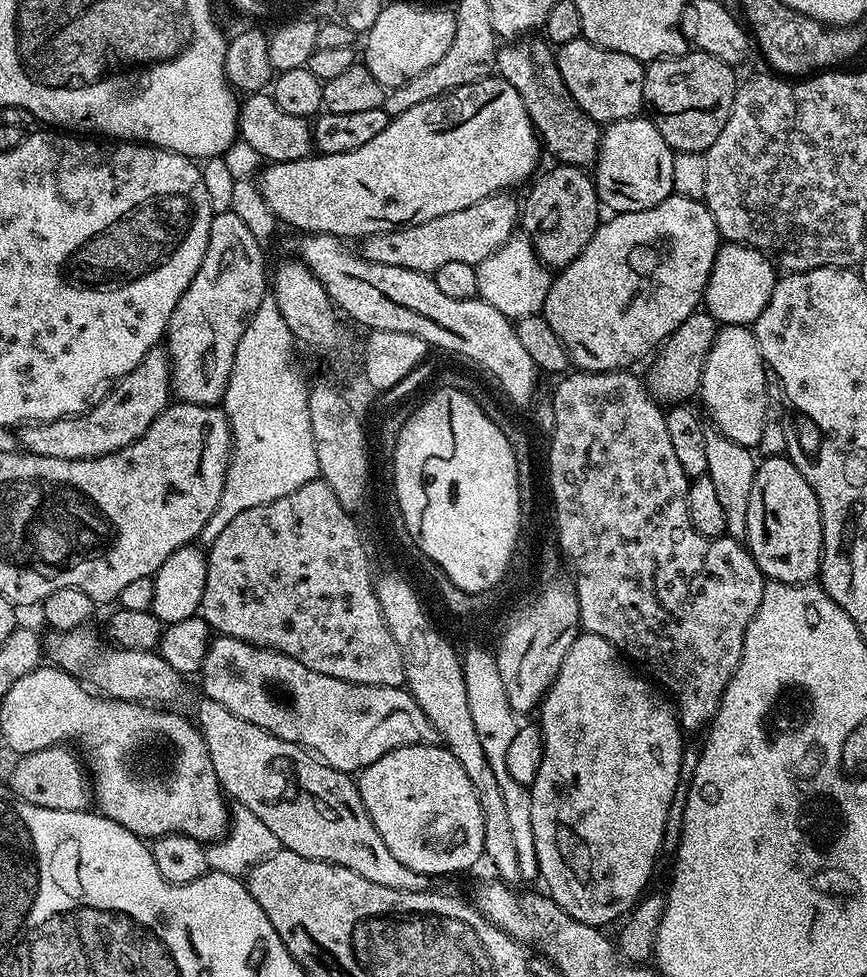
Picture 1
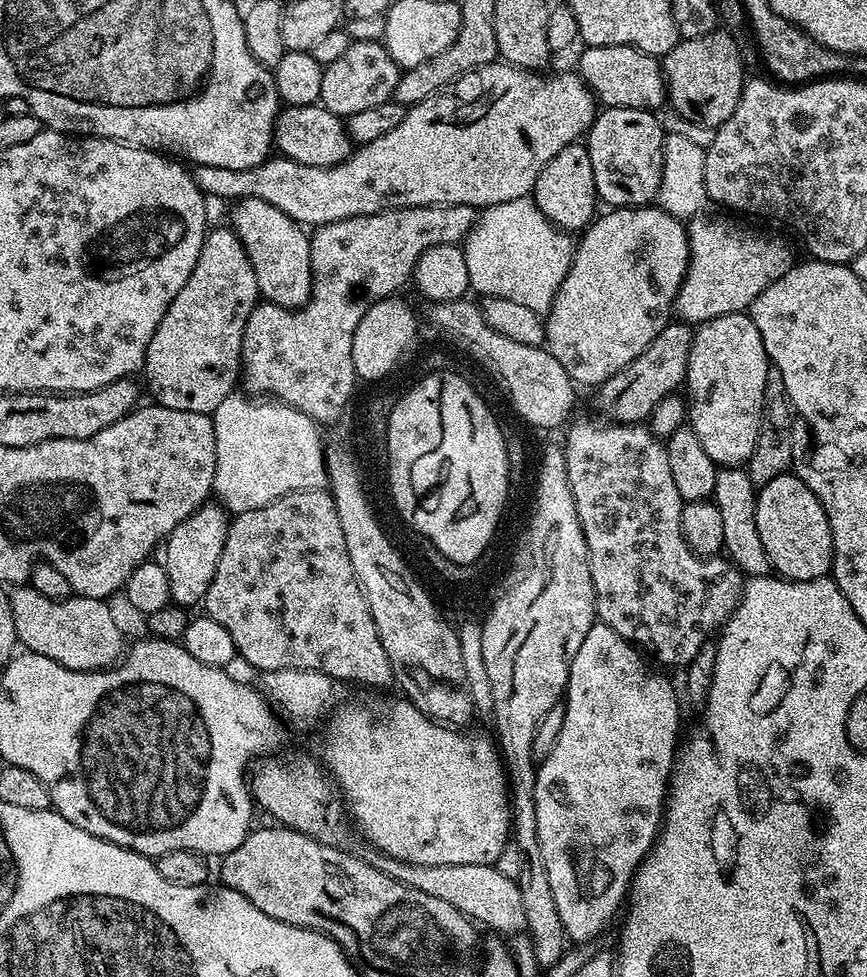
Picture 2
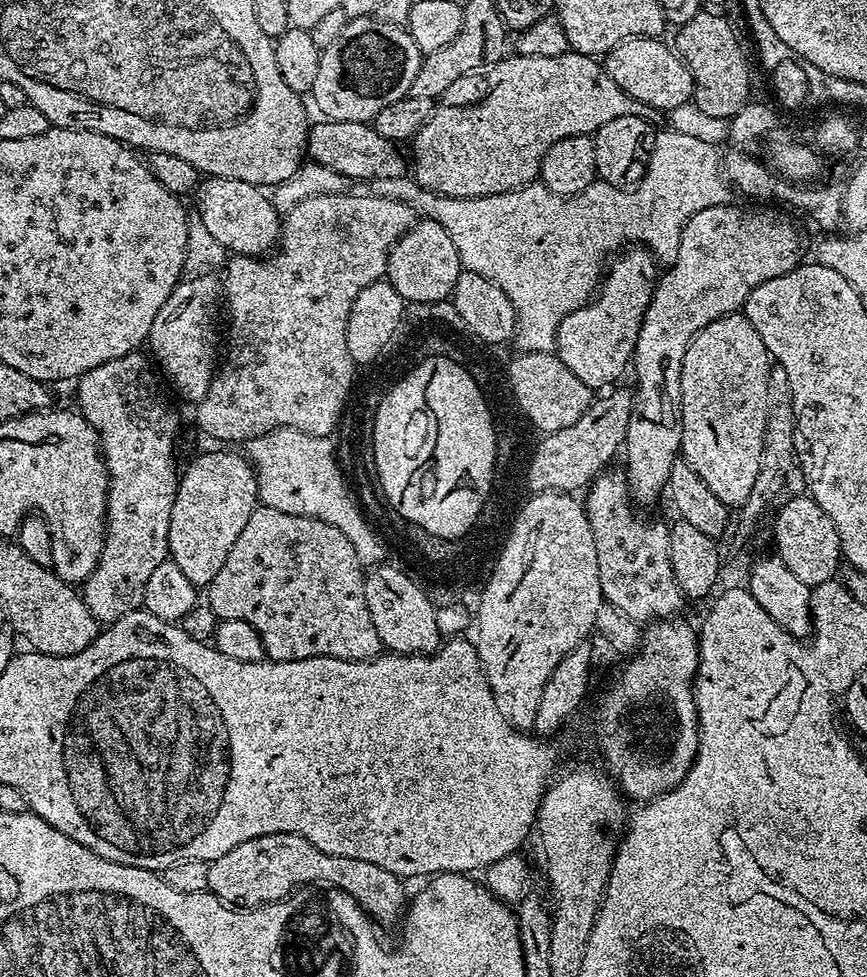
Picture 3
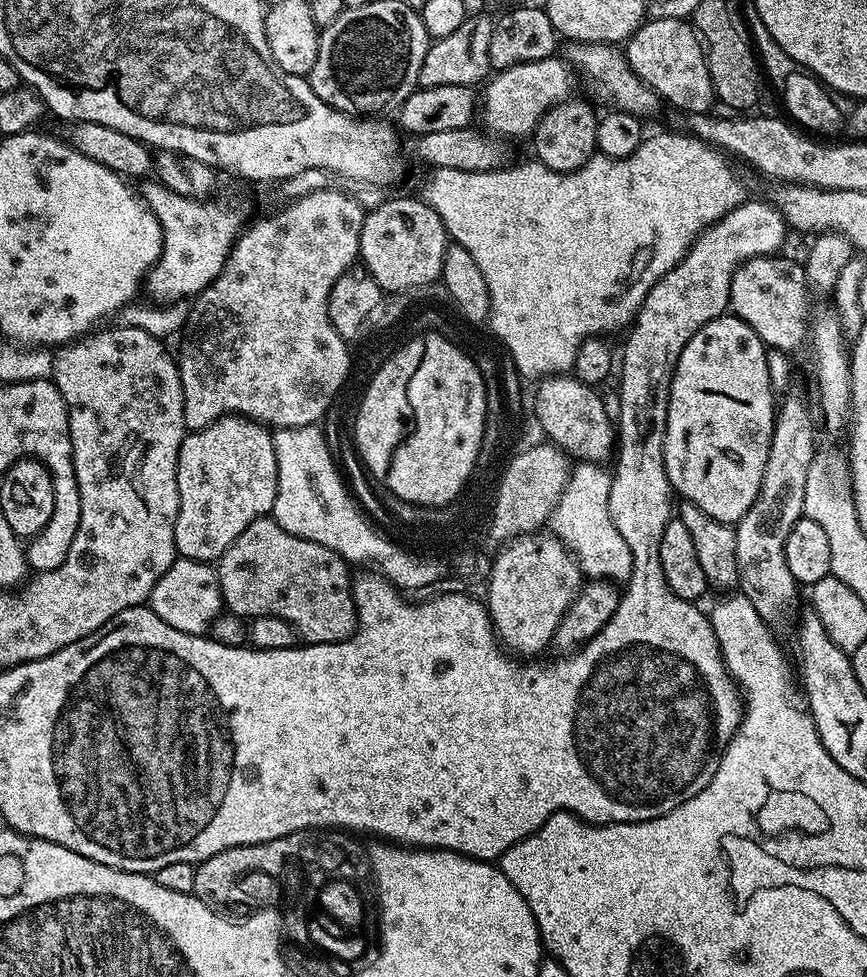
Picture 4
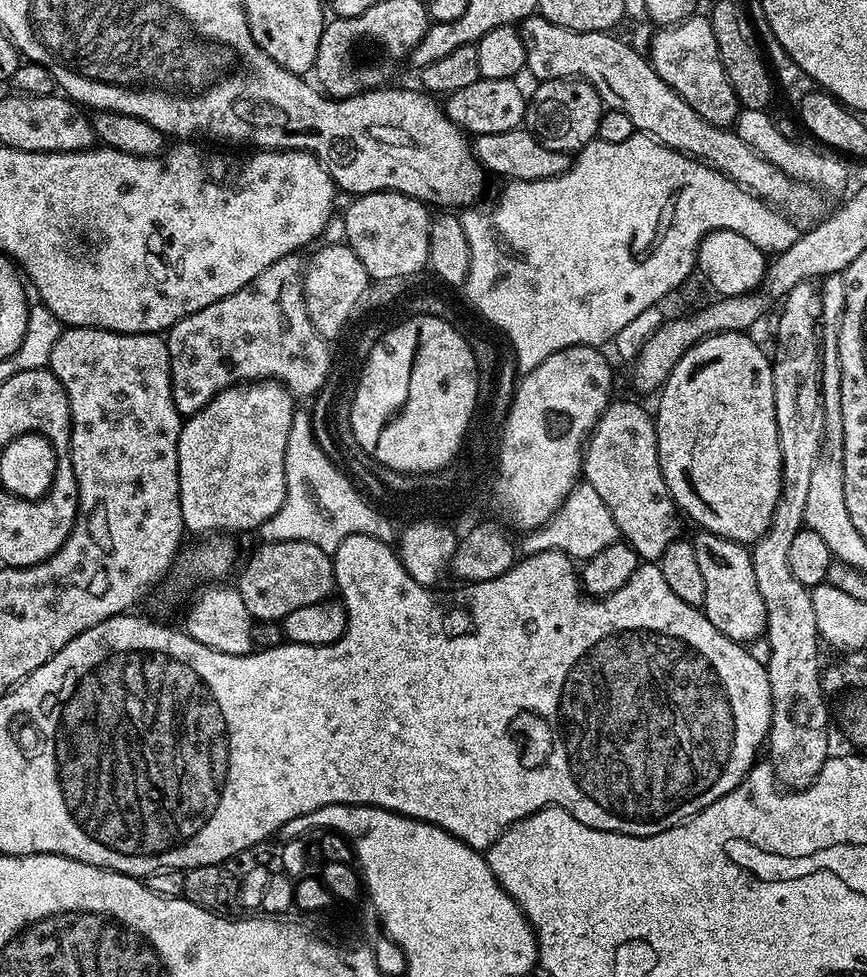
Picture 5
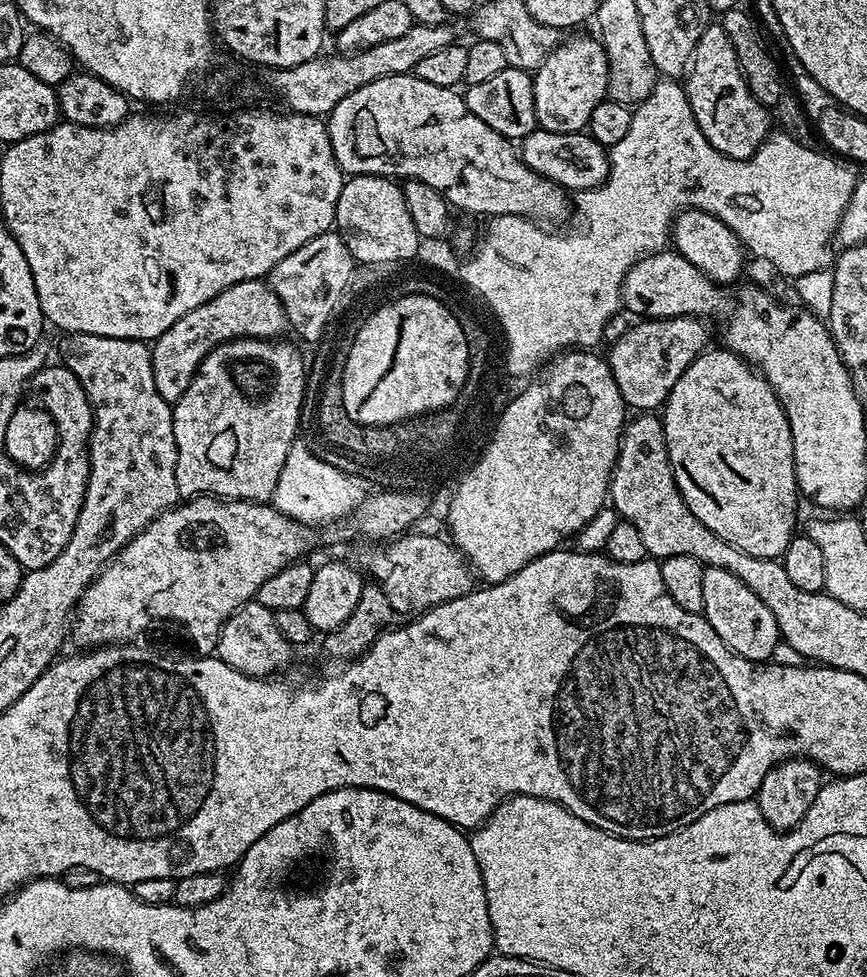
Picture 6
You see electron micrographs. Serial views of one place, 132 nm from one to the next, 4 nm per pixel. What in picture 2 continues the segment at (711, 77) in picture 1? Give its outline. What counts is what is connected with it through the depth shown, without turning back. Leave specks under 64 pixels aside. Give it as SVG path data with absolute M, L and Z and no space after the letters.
M717 30L689 40L681 38L677 40L674 50L662 57L662 67L667 103L670 108L672 104L673 110L682 119L689 120L692 124L701 124L707 130L715 130L722 122L726 122L726 118L730 118L730 114L734 114L734 106L738 106L738 98L746 83L746 75L744 76L744 60L740 57L740 48L730 33Z

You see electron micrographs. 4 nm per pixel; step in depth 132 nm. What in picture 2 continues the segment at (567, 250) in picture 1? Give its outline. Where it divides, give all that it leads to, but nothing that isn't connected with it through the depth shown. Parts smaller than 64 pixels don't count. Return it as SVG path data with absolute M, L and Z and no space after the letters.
M577 142L558 150L558 154L554 154L554 158L550 158L546 166L542 166L542 174L538 174L531 195L536 201L538 210L542 210L544 217L557 228L569 234L576 234L587 228L598 212L594 166L590 166L587 147Z

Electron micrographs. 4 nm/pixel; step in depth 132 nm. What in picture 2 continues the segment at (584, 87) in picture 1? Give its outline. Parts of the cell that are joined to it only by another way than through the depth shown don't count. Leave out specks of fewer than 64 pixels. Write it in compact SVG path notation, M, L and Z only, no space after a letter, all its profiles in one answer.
M630 46L583 49L578 75L604 108L660 110L666 104L666 85L661 61Z

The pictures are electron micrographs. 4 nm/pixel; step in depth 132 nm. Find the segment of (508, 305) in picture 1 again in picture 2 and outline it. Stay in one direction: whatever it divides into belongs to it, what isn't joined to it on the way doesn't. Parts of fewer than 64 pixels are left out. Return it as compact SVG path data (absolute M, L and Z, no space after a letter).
M523 196L483 209L464 237L462 247L473 293L480 292L481 297L497 296L544 314L570 270L574 240L544 217L535 199Z

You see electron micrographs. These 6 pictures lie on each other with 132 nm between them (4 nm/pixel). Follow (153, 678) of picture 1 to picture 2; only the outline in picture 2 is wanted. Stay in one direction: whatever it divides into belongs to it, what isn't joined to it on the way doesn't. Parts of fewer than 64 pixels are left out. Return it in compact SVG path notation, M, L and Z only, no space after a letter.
M20 586L11 593L12 617L16 627L16 638L27 651L42 654L70 670L96 672L99 668L113 667L126 651L124 636L120 633L120 624L112 613L108 600L95 600L72 594L67 599L51 600L44 597L31 586Z

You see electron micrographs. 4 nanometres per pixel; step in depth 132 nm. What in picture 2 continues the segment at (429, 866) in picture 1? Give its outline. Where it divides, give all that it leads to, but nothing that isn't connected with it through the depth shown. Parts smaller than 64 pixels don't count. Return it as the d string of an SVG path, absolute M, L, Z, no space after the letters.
M399 698L393 704L388 704L384 712L375 716L368 708L360 704L348 704L345 708L337 707L327 721L328 733L324 736L324 756L322 763L328 769L337 788L342 793L342 799L350 816L356 819L356 824L368 835L368 840L385 857L398 860L406 864L491 864L503 852L510 840L510 827L513 825L513 813L510 807L509 782L506 779L505 763L501 757L499 747L484 736L459 736L457 729L452 726L438 724L431 720L422 710L415 708L407 698Z

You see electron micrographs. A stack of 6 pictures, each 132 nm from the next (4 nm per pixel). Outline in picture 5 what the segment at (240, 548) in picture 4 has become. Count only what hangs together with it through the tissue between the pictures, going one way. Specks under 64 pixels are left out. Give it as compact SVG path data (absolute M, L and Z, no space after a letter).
M269 540L259 545L239 569L234 586L240 592L242 602L253 621L275 620L283 622L286 614L302 610L302 606L314 606L333 595L336 579L332 558L310 542L297 540Z

